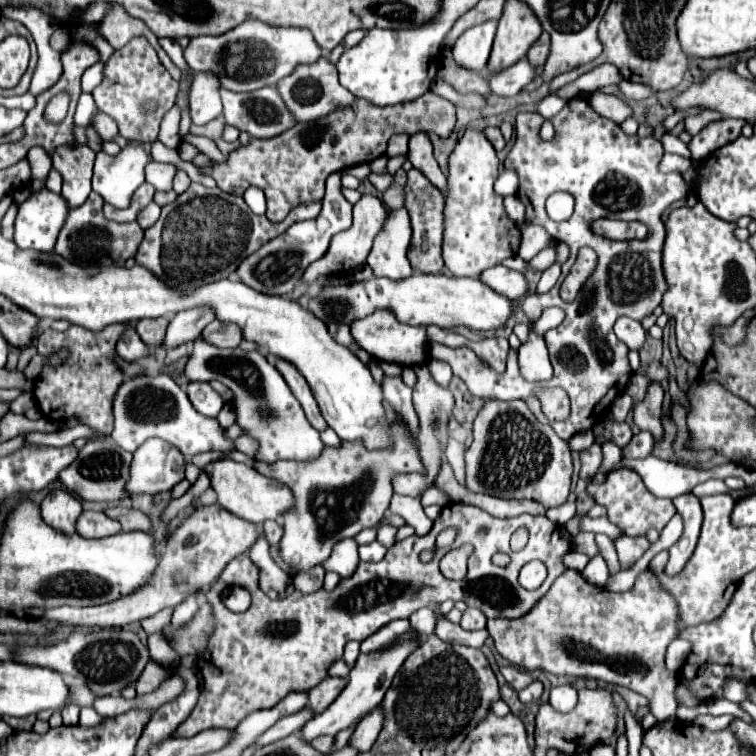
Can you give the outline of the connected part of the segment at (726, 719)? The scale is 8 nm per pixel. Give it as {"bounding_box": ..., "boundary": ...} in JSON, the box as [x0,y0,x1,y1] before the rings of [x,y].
{"bounding_box":[694,715,734,729],"boundary":[[[698,715],[694,719],[694,723],[706,727],[706,729],[722,729],[726,727],[734,717],[732,715],[720,715],[720,717],[712,717],[712,715]]]}

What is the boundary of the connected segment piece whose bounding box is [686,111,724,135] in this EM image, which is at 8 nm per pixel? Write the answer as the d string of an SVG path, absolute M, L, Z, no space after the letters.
M704 111L704 113L696 115L696 117L686 119L686 131L688 131L690 135L696 135L696 133L700 133L708 123L712 123L712 121L722 121L722 119L724 119L722 113L716 113L716 111Z

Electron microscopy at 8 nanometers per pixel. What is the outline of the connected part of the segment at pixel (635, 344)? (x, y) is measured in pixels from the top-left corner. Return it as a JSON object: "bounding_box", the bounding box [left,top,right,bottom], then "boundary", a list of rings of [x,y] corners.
{"bounding_box":[614,317,646,351],"boundary":[[[620,317],[614,325],[614,333],[620,341],[624,341],[632,351],[640,351],[646,343],[646,331],[644,327],[628,317]]]}

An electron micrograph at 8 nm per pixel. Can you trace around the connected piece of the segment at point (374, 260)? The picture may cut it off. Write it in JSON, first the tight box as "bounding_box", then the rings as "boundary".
{"bounding_box":[368,209,414,281],"boundary":[[[406,209],[390,211],[382,233],[376,237],[374,247],[368,255],[368,265],[374,277],[388,277],[392,281],[412,277],[414,269],[406,257],[410,235],[412,229]]]}

